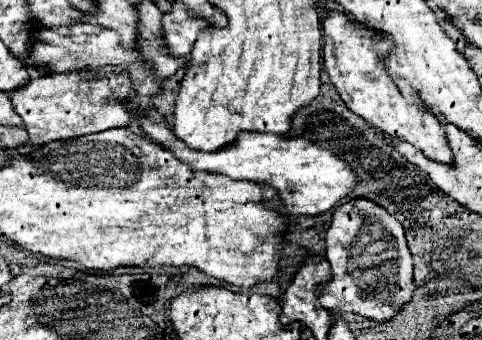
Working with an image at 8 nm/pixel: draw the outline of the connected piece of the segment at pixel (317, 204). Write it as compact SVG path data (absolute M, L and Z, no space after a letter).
M150 110L148 118L140 118L140 114L136 112L134 118L138 120L138 126L146 138L158 142L160 146L176 154L190 168L206 170L212 174L224 174L232 180L256 180L260 184L274 186L280 196L280 202L274 202L274 206L294 216L320 216L332 210L338 204L338 200L346 198L358 184L358 176L350 164L344 164L344 160L340 160L336 154L320 148L318 144L312 144L306 138L284 138L276 134L242 132L236 144L230 144L224 150L198 152L186 148L184 142L174 136L174 132L166 126L164 118L156 110Z

